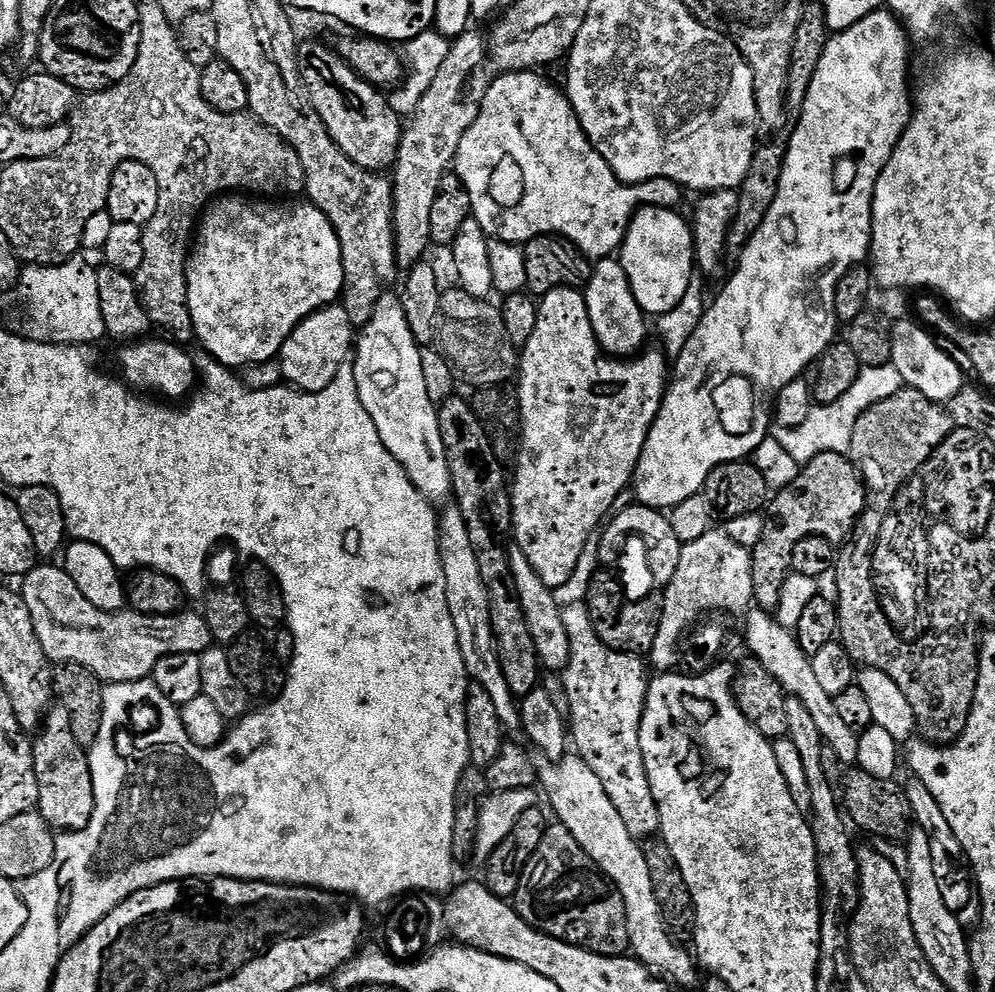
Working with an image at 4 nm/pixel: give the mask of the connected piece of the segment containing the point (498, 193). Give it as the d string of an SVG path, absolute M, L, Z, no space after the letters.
M536 70L506 72L497 75L489 83L486 90L486 98L482 102L478 118L474 118L474 126L470 126L470 130L466 130L466 134L462 138L462 146L458 146L454 172L460 177L460 180L465 184L465 188L470 194L472 216L481 224L482 230L485 231L489 238L500 239L502 242L523 246L528 241L539 236L562 236L571 244L576 245L585 256L599 262L611 257L619 249L620 245L623 244L624 236L628 233L632 217L635 216L639 208L647 206L650 208L679 209L681 207L679 204L682 188L681 185L675 184L675 182L666 178L654 178L641 184L624 184L620 181L614 174L614 170L610 170L606 158L602 158L602 154L598 154L598 150L594 150L594 146L586 138L586 134L574 114L572 103L568 100L567 95L561 89L559 92L546 77L540 75L544 74Z

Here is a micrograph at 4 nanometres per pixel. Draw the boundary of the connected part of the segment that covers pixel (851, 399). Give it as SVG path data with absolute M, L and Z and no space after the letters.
M890 362L873 368L861 367L854 386L842 395L842 398L829 404L813 406L809 410L809 417L797 428L777 427L774 432L774 439L782 442L782 446L786 446L790 456L801 466L810 463L814 458L818 458L818 454L826 454L827 452L848 454L851 450L854 428L862 414L865 414L876 403L898 393L902 387L905 387L902 374L898 374L898 370Z

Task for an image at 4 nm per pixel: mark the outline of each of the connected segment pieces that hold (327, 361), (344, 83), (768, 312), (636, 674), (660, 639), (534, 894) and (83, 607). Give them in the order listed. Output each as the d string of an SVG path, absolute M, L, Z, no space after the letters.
M337 302L329 304L327 308L319 308L305 318L280 347L278 361L283 379L291 387L302 392L321 392L330 386L330 382L334 382L342 366L349 363L353 352L354 329L350 314L346 314L343 303Z
M301 43L297 47L296 61L304 89L342 154L367 172L387 173L398 158L398 146L404 133L402 117L392 109L391 99L381 89L361 78L343 56L333 49L332 52L324 44Z
M888 10L874 11L870 13L870 15L866 18L862 18L854 26L850 26L845 32L835 33L835 35L829 39L826 50L822 54L822 62L818 62L818 70L814 70L814 78L810 82L810 90L806 94L806 98L804 99L802 107L799 109L798 115L800 115L800 121L797 122L796 129L793 130L792 136L789 135L787 137L788 153L784 159L784 169L782 170L780 185L778 186L778 198L774 198L774 206L770 206L770 214L766 214L766 222L762 222L762 226L758 226L758 230L754 233L754 235L752 235L750 242L747 244L747 246L745 246L743 252L740 253L738 257L738 263L740 263L740 265L737 266L736 273L734 273L733 276L729 278L728 285L726 285L725 288L717 294L716 301L714 301L713 304L711 301L711 303L707 305L704 317L702 318L702 322L698 322L698 330L690 337L688 348L686 350L682 350L682 354L680 356L675 357L674 371L671 373L670 383L664 393L664 400L662 403L660 403L660 409L656 415L656 420L653 422L650 434L646 438L646 446L642 450L640 461L636 467L634 489L636 488L637 498L635 499L639 501L641 505L644 505L648 508L657 508L659 510L670 510L674 506L678 506L678 502L686 502L686 498L701 495L701 493L704 491L704 483L707 482L707 480L710 478L710 474L718 466L729 464L735 460L744 460L745 458L751 457L753 450L755 450L755 448L760 443L762 443L762 441L769 439L770 428L768 432L768 423L771 422L772 424L774 420L774 394L782 391L790 381L803 377L806 373L804 371L806 371L808 367L811 369L813 365L819 361L823 352L827 350L827 348L831 346L837 339L838 321L836 319L836 311L834 310L834 290L838 286L838 282L842 278L842 274L846 274L846 270L850 270L856 264L864 264L865 261L869 259L870 249L872 246L872 199L874 198L876 183L882 174L882 170L890 162L892 151L894 151L898 146L898 142L902 138L902 134L906 130L906 126L910 121L912 121L912 113L914 111L914 96L910 91L910 88L908 92L908 44L910 45L910 37L908 33L905 32L903 23L897 20L896 17L892 15L891 11Z
M569 601L562 616L570 642L569 661L562 679L570 704L573 747L603 782L632 836L645 839L644 836L655 835L660 829L660 814L646 774L640 734L650 683L647 665L637 653L616 651L598 638L587 601Z
M713 528L706 534L702 535L695 542L690 542L683 545L681 550L680 561L678 566L675 567L676 572L674 578L663 589L662 595L664 598L664 617L660 619L660 625L658 626L658 634L654 638L654 646L650 653L651 667L656 668L655 671L661 673L668 673L670 671L679 669L680 663L685 660L688 664L697 664L697 669L711 669L717 661L731 661L732 655L735 654L739 648L745 643L745 631L738 628L736 625L731 624L730 617L720 616L716 622L718 624L716 628L716 638L714 640L714 646L707 650L706 655L700 654L700 650L704 649L706 644L704 640L705 626L702 624L695 624L700 617L710 614L712 612L726 612L739 618L745 617L747 612L753 605L753 562L752 553L746 548L734 542L729 535L718 528Z
M559 822L548 827L542 846L538 846L524 871L514 907L530 926L567 944L603 956L622 956L629 951L626 902L622 894L588 857L586 850L578 846L574 834Z
M41 563L23 577L22 595L26 602L26 610L30 610L30 618L34 618L38 642L42 642L42 650L46 650L48 659L57 665L77 663L78 666L88 668L103 682L125 684L149 679L154 666L158 666L158 662L164 656L183 652L199 654L213 647L211 628L199 611L196 613L181 610L175 616L147 616L131 610L103 612L93 603L86 602L82 590L74 586L74 578L70 578L70 574L66 574L63 567L51 568L48 564L51 563Z

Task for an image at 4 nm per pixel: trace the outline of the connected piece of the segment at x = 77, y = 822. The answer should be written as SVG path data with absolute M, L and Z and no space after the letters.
M64 704L49 708L44 723L40 725L32 740L34 774L38 774L38 802L40 816L54 830L77 832L85 828L94 814L94 782L88 765L86 748L74 738L70 724L70 713Z

